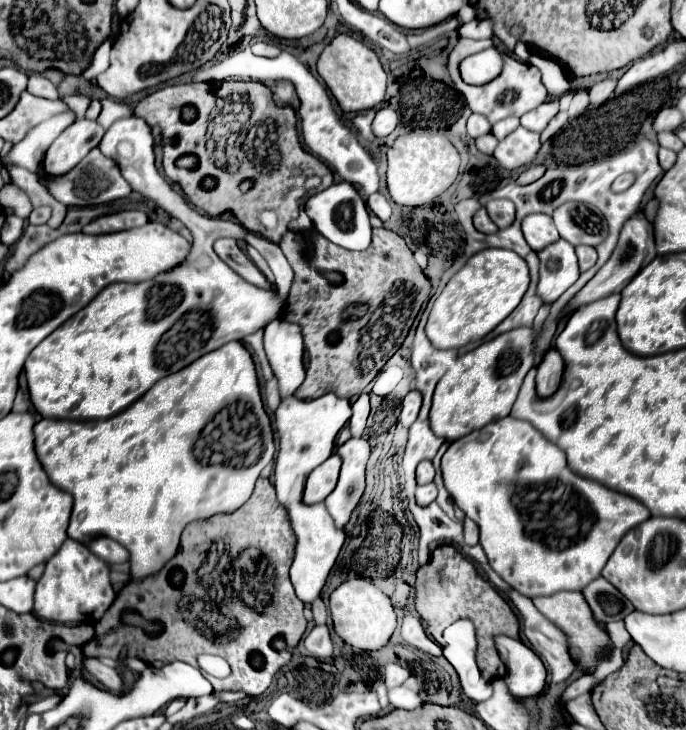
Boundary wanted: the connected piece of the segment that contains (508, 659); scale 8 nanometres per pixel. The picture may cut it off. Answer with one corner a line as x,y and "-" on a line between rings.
505,635
495,637
501,661
507,667
505,683
509,691
521,699
535,697
545,689
545,665
533,649
519,639

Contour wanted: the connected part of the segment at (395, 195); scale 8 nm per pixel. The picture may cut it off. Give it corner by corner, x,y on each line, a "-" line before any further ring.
413,129
395,139
393,147
387,151
387,187
391,199
397,205
425,205
439,197
451,183
457,179
459,173
459,153
451,145
451,141
431,129

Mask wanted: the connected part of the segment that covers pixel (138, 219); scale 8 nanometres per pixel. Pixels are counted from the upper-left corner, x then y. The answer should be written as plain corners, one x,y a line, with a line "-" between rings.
119,211
119,213
97,217
89,225
85,225
83,233
91,233
91,235
117,233
117,231
125,231
125,229
133,229
133,227
143,227
147,221
149,219
143,211

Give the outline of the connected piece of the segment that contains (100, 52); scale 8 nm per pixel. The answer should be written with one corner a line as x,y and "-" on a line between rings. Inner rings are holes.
109,39
103,41
103,43
97,47
97,51
95,51
95,55
93,55
93,59
91,59
91,65
81,73
87,81
93,81
99,73
103,73
103,71
109,67
109,49
111,49
111,41
109,41

